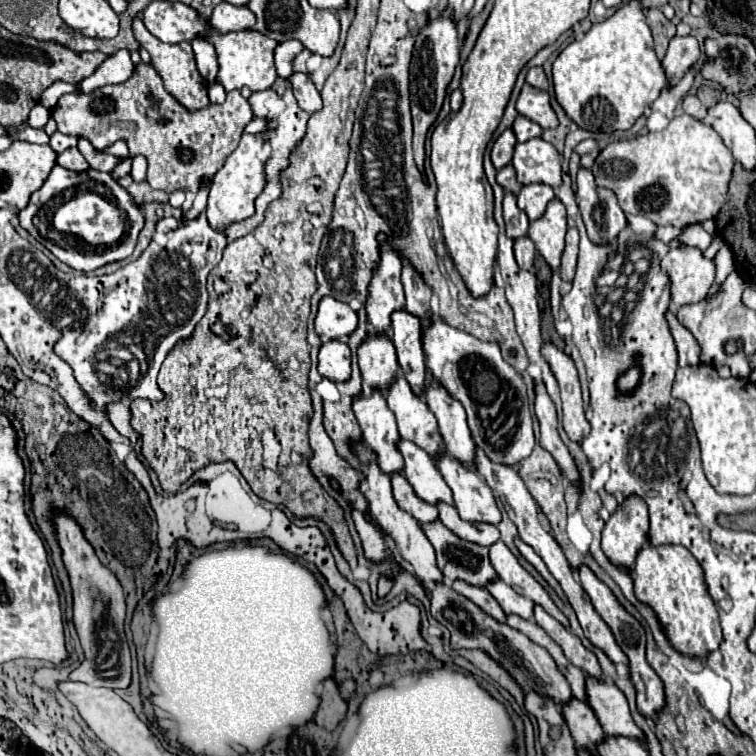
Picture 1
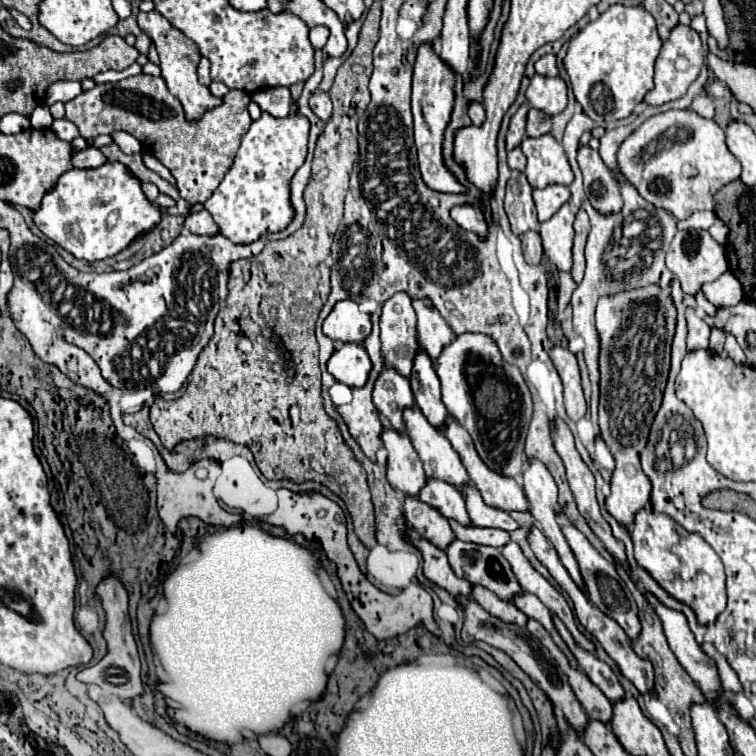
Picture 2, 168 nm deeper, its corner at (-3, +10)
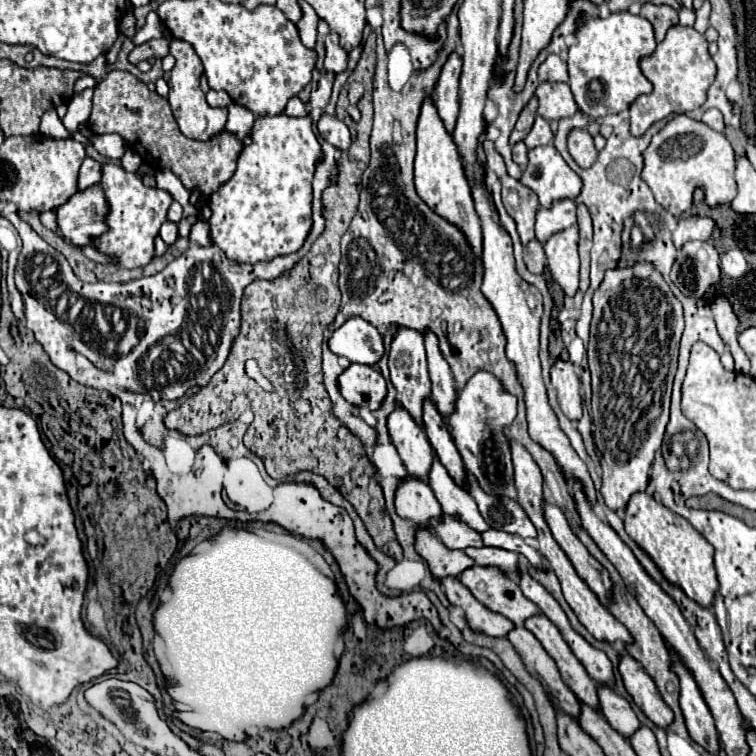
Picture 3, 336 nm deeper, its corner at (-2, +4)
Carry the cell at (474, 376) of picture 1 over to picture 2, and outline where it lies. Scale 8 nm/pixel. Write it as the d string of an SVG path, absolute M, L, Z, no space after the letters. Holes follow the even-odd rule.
M463 333L457 335L449 345L443 347L441 355L435 359L435 371L441 381L441 395L443 403L451 417L455 417L471 435L479 457L497 473L519 477L521 473L521 461L525 457L525 437L531 423L533 413L533 401L529 387L521 375L521 371L515 365L509 365L497 347L497 343L483 333Z

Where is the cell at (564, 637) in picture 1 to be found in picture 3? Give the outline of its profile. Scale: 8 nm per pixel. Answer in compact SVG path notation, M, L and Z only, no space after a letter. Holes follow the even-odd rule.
M598 687L600 695L600 705L602 705L602 715L606 721L624 737L632 737L640 729L640 721L636 713L632 711L630 703L620 697L612 687Z

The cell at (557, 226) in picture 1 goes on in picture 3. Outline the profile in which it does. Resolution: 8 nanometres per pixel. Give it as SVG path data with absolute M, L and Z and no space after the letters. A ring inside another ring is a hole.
M568 227L560 235L552 235L544 245L548 257L548 269L554 281L562 287L568 297L574 297L578 291L578 227Z

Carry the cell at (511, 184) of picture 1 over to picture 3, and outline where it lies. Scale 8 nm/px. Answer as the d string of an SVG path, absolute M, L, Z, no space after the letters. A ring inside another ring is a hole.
M518 141L514 147L512 147L512 159L524 169L526 167L526 163L528 163L528 147L522 143L522 141Z

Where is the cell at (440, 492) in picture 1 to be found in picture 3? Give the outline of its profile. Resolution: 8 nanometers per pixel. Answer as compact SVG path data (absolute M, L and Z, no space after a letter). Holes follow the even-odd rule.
M444 515L444 523L436 527L436 535L448 549L464 551L468 547L484 547L482 537L476 535L476 531L464 527L464 523L460 523L458 519L448 519L448 515Z

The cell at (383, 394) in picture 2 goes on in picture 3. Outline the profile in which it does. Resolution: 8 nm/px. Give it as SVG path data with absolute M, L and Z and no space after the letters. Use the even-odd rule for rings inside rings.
M398 407L390 417L388 417L388 431L394 447L398 449L398 455L406 467L406 471L414 479L428 481L428 473L434 461L434 451L428 447L428 437L422 427L416 427L416 421Z

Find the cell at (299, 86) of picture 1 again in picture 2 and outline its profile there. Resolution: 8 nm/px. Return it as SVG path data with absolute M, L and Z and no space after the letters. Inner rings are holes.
M313 91L311 99L309 99L309 107L311 107L311 111L321 121L327 121L331 117L331 99L329 99L329 93L325 93L325 91Z

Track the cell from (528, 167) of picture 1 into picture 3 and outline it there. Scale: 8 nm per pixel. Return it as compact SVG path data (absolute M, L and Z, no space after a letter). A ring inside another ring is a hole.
M554 145L530 149L528 159L520 181L538 195L542 207L550 209L554 201L576 199L580 195L582 179L568 167Z

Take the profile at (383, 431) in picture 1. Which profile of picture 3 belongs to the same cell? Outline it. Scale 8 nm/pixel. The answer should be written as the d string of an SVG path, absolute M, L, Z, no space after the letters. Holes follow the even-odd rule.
M402 479L396 491L396 513L410 519L416 527L430 529L430 519L442 521L442 507L428 483L418 479Z

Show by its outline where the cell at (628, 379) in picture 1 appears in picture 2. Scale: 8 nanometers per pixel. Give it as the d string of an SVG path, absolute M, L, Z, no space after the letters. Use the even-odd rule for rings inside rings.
M659 287L627 291L623 295L615 295L609 299L601 297L597 303L597 331L601 335L599 425L601 425L601 435L607 443L607 447L611 449L611 453L617 459L617 467L615 467L613 479L611 479L611 495L605 501L605 509L625 529L629 529L633 525L637 511L641 511L651 499L651 481L641 471L639 449L643 449L647 445L649 427L661 405L661 393L665 389L665 381L669 375L669 345L671 345L673 329L675 329L673 305L671 305L671 299L663 291L659 291Z

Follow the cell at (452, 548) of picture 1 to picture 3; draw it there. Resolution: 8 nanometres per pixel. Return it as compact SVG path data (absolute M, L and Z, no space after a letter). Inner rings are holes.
M474 565L460 575L460 583L466 585L484 607L508 617L518 627L522 627L526 619L540 613L532 601L524 599L518 583L512 583L512 579L508 579L502 571L496 571L496 567Z

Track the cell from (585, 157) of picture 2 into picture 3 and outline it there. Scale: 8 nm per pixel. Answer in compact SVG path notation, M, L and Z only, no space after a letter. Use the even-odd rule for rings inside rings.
M570 129L570 133L568 133L568 151L570 151L572 159L582 169L588 169L598 157L592 135L586 129Z

